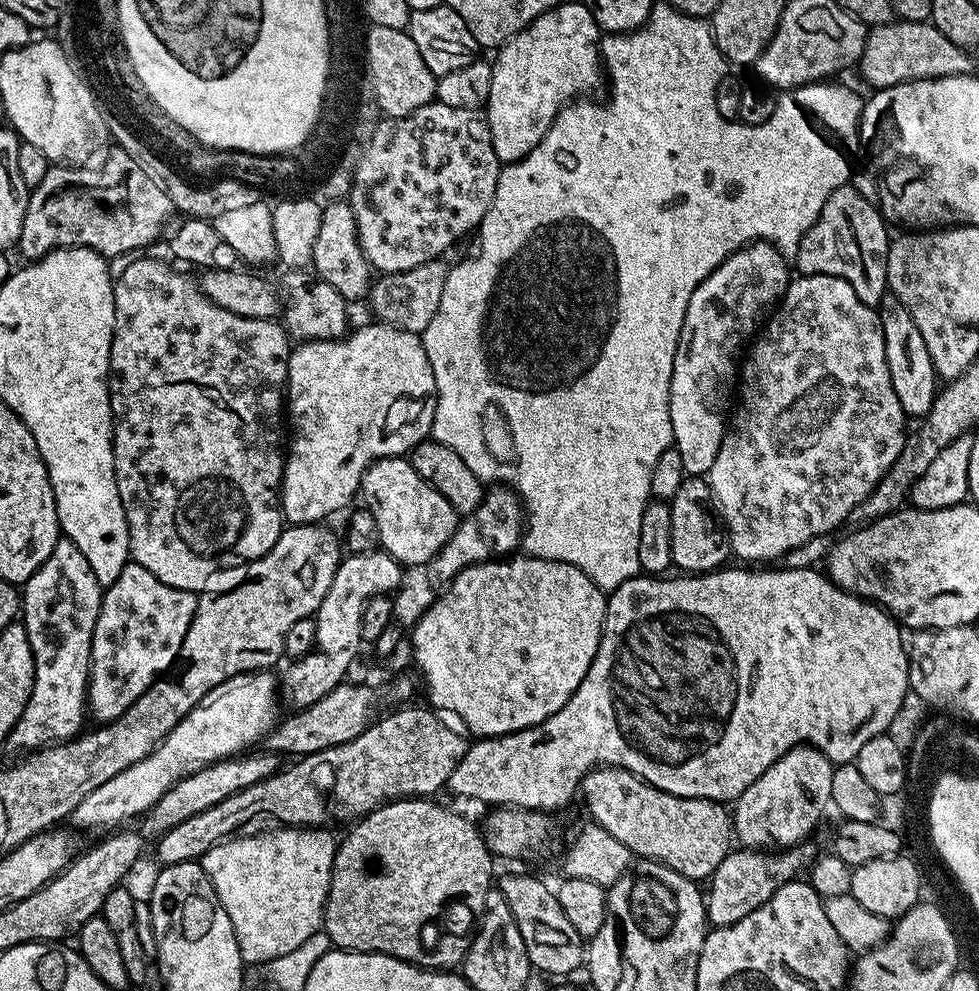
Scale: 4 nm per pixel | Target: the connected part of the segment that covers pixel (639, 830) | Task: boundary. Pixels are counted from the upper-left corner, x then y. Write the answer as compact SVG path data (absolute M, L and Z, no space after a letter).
M601 766L584 775L579 791L584 792L584 800L592 811L595 824L618 838L623 846L629 848L633 857L640 860L656 860L670 870L697 882L707 881L718 870L722 858L734 848L734 820L723 803L689 796L675 796L647 784L640 776L627 772L624 768Z

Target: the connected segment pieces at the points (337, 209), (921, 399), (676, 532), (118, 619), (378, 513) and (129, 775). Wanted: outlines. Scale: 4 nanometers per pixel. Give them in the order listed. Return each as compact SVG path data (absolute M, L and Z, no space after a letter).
M347 199L325 203L323 209L322 222L318 226L318 238L314 238L311 267L316 268L315 275L319 279L325 280L330 286L334 286L334 290L338 290L338 294L343 296L345 301L363 301L374 283L374 269L365 258L364 251L360 249L360 239L354 222L354 210L348 205Z
M885 295L878 305L880 325L886 342L886 362L890 370L890 382L894 382L894 394L898 394L898 402L902 406L905 417L923 418L927 416L938 391L938 377L934 370L934 362L930 362L930 350L926 350L926 342L922 342L922 333L914 326L914 318L902 302L894 295Z
M688 476L682 486L678 486L678 494L674 494L670 503L670 550L673 565L684 574L714 572L727 565L730 545L707 479Z
M135 562L125 564L116 581L103 589L98 622L94 622L92 665L88 671L88 707L91 715L97 716L97 721L117 720L130 706L134 706L134 702L138 702L138 698L142 698L142 694L146 694L154 681L175 665L186 630L190 630L190 622L196 613L197 599L197 593L166 586L166 582L154 578L146 566Z
M385 456L382 460L375 460L366 470L366 474L360 483L359 495L362 497L363 507L374 514L374 522L378 522L378 534L380 535L380 548L394 557L401 566L408 564L420 564L427 566L432 561L434 554L450 542L458 523L458 513L454 506L434 486L430 486L414 470L411 459L399 456Z
M268 670L243 672L214 686L214 690L193 706L190 714L170 730L168 737L149 756L122 770L122 774L114 774L110 782L102 782L98 790L93 790L86 799L78 802L70 817L71 823L80 828L119 829L127 825L124 824L127 820L147 814L160 801L162 794L166 794L166 790L173 788L183 776L259 745L278 724L278 680L272 674Z

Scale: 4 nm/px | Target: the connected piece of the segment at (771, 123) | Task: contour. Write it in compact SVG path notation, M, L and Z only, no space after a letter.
M656 2L653 3L652 12L641 28L636 28L630 33L613 32L601 39L599 43L600 58L603 71L606 73L607 83L608 80L612 83L612 97L605 104L591 104L593 101L588 98L580 98L571 104L566 104L564 109L557 114L556 121L552 123L550 130L542 138L542 142L538 142L538 146L534 146L534 150L530 150L530 154L526 154L521 160L516 160L512 164L505 164L501 167L492 205L478 229L480 253L477 256L470 257L469 260L462 261L461 264L455 265L453 263L449 267L446 290L442 290L442 302L438 302L438 310L434 314L430 326L426 326L426 330L422 334L426 358L430 358L430 366L434 370L434 378L436 379L436 413L432 423L431 439L438 441L442 446L450 446L450 450L454 450L454 454L458 454L462 458L462 462L466 462L466 466L470 466L470 470L474 470L474 474L481 482L499 482L501 485L511 488L520 497L526 513L526 531L522 548L527 555L558 558L567 564L577 564L605 594L611 594L618 586L622 586L622 582L641 575L640 563L638 562L638 530L642 526L642 510L647 506L652 496L650 474L653 472L656 463L658 463L658 457L667 448L673 447L672 423L670 422L670 382L674 370L674 354L678 350L678 338L682 334L682 322L686 318L686 306L690 306L690 294L694 294L696 287L727 256L734 255L739 248L745 248L747 244L754 244L757 240L764 240L768 244L773 244L785 258L795 258L806 230L810 230L810 226L814 226L818 214L822 214L822 206L826 206L826 198L830 198L830 194L834 194L834 190L845 187L849 183L852 188L856 189L858 194L861 194L872 203L875 203L880 196L879 180L871 167L865 166L865 168L856 169L850 180L848 180L848 175L852 172L851 166L848 165L848 147L851 146L852 140L854 142L860 140L860 115L864 113L865 102L863 95L859 96L854 89L847 88L844 84L836 84L840 82L805 85L803 88L795 89L791 94L777 95L774 114L769 120L762 122L762 126L750 126L749 124L741 124L736 120L722 118L722 114L718 114L718 106L712 104L712 89L714 87L714 75L712 76L712 56L714 57L712 30L711 27L704 25L703 28L700 24L703 23L697 17L684 16L678 10L670 7L668 3Z

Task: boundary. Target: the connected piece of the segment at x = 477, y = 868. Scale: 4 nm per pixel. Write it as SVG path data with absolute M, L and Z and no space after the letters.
M405 798L381 804L379 808L361 816L351 825L345 840L341 839L336 845L336 857L332 867L332 881L328 891L328 901L324 907L324 922L322 931L332 939L337 949L349 952L381 952L387 956L393 956L404 960L408 964L417 964L419 968L433 970L452 970L463 961L468 953L468 945L478 927L478 917L484 910L484 899L488 889L493 887L492 863L494 857L488 851L488 843L484 841L481 829L476 828L460 812L447 808L444 804L435 804L432 798Z

